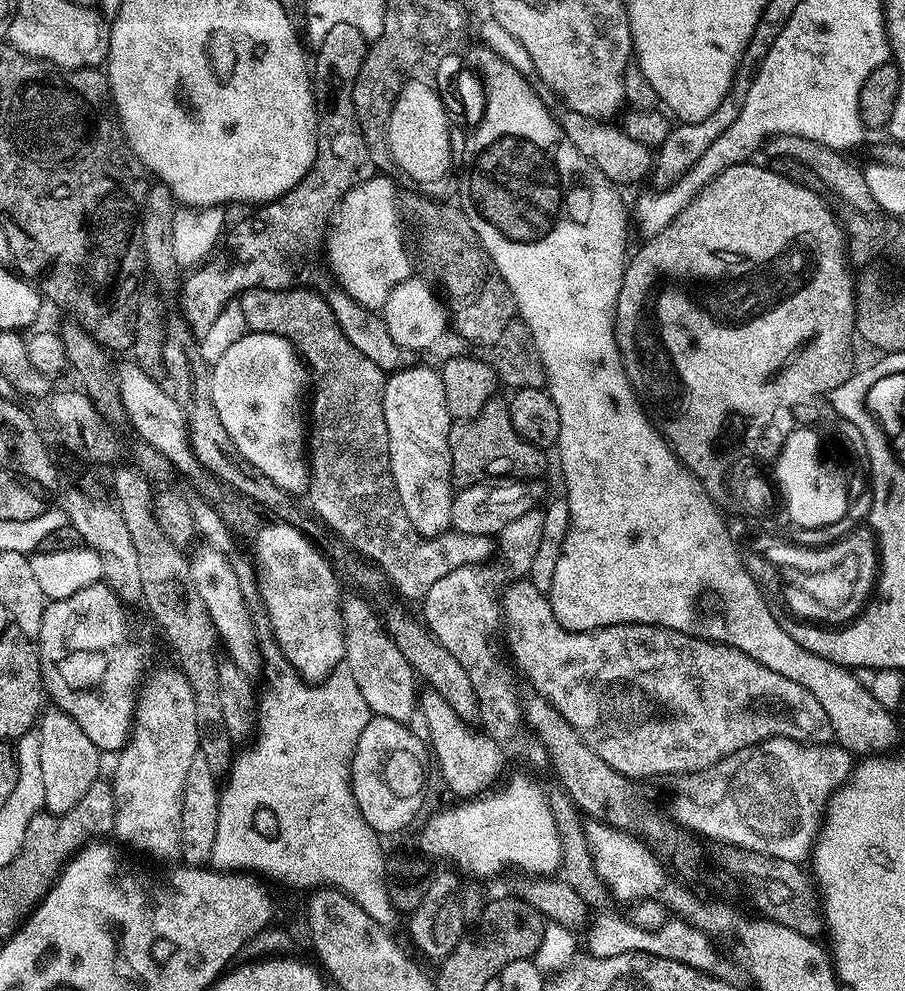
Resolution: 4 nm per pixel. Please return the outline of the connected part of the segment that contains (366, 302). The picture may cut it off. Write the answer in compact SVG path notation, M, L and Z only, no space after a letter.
M373 174L369 180L350 189L332 213L326 237L331 279L343 292L350 294L354 302L373 310L383 309L386 298L390 298L390 290L414 272L409 245L408 248L404 245L400 208L396 205L400 192L392 178L388 174Z

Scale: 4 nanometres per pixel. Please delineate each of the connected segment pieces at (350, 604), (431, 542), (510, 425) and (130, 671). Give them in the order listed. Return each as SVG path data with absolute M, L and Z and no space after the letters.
M345 599L342 611L346 642L344 659L350 674L354 674L354 682L358 682L358 690L362 692L369 713L372 716L408 722L412 712L414 716L418 708L418 680L411 666L382 629L381 619L374 618L360 601Z
M300 287L282 290L251 288L239 297L238 303L245 315L248 332L286 338L296 347L310 373L310 427L306 432L306 455L310 469L306 487L307 503L325 525L328 523L340 535L337 537L343 543L359 553L365 561L373 565L376 563L375 567L382 576L384 571L383 579L388 579L405 596L405 601L419 601L430 590L430 586L438 582L438 578L446 578L450 570L460 568L460 548L456 544L436 544L440 542L412 531L412 523L410 518L406 518L406 510L402 510L402 502L398 498L390 470L390 450L382 410L386 374L374 366L366 354L350 346L346 334L342 334L330 306L319 291L312 289L311 292L308 288Z
M497 394L488 400L473 420L453 423L448 435L453 485L469 488L472 484L505 478L535 480L543 477L544 467L548 464L545 449L535 448L518 435L514 422L510 422L508 400L502 396Z
M91 584L78 590L78 594L70 594L70 598L45 603L42 630L38 637L40 674L44 677L44 686L50 700L52 696L51 703L70 714L70 718L82 726L86 738L90 738L90 742L94 742L94 746L104 754L119 753L128 743L138 711L136 691L148 668L143 646L134 637L128 636L128 616L124 610L125 602L107 584Z

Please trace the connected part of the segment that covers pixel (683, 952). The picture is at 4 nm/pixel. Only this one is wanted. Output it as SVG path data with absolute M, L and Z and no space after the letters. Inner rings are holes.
M600 916L588 928L589 957L601 960L627 952L639 952L645 956L654 956L661 960L673 960L685 964L705 974L715 973L715 968L720 964L720 956L711 939L698 931L683 918L668 918L664 923L654 929L642 929L634 926L627 918L621 916Z

